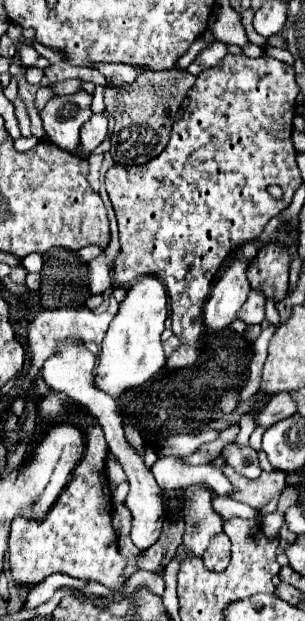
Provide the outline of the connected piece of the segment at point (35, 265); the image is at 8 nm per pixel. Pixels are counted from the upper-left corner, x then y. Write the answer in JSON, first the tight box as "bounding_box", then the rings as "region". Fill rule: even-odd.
{"bounding_box":[22,253,43,273],"region":[[[37,253],[29,254],[22,260],[22,265],[29,273],[40,271],[43,266],[43,256]]]}

